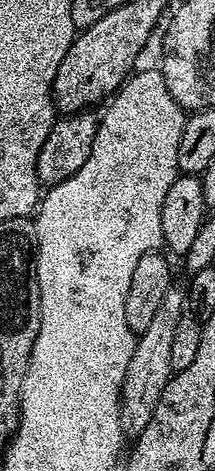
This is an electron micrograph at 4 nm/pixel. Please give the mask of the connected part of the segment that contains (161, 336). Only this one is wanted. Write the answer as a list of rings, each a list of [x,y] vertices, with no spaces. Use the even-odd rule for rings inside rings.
[[[173,286],[166,290],[162,303],[154,313],[154,319],[146,330],[139,332],[134,346],[134,354],[126,368],[125,380],[120,390],[120,420],[124,431],[128,434],[138,434],[152,420],[154,406],[158,406],[158,398],[162,390],[166,390],[168,381],[174,373],[170,366],[170,345],[174,338],[178,322],[186,315],[186,292],[183,287]]]

